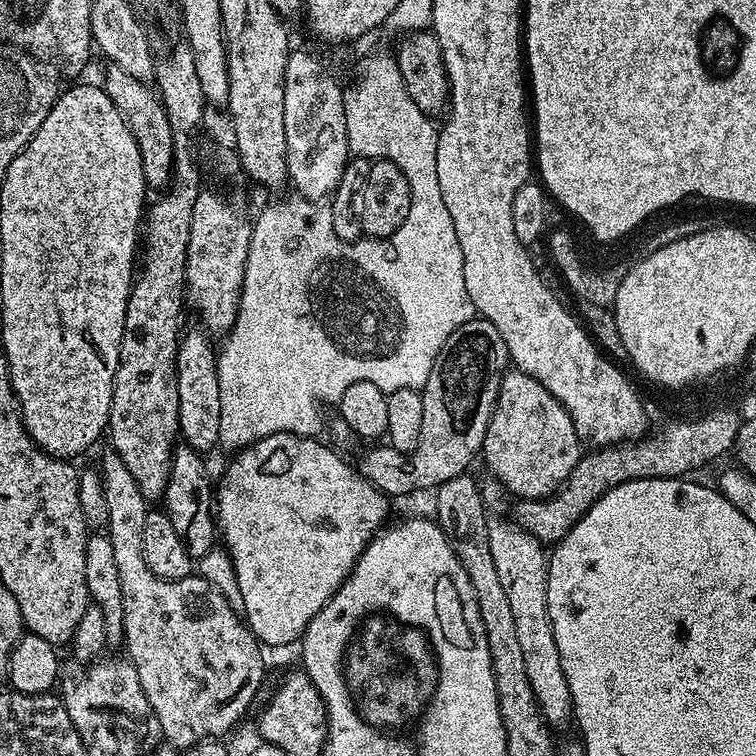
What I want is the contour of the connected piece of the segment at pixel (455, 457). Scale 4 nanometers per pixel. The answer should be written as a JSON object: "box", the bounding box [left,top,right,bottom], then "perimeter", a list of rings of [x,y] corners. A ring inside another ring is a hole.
{"box":[358,316,511,498],"perimeter":[[[478,316],[468,320],[451,334],[443,344],[442,350],[431,367],[430,377],[421,389],[422,423],[415,450],[399,452],[390,446],[372,448],[360,456],[358,471],[376,487],[379,492],[389,498],[408,496],[411,492],[434,490],[450,478],[463,475],[474,460],[483,451],[486,430],[489,429],[490,418],[496,409],[498,390],[501,389],[501,378],[509,369],[511,356],[505,339],[498,333],[498,328],[489,320]]]}

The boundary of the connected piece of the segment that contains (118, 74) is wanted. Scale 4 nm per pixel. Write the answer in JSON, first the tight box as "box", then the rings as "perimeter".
{"box":[102,63,174,189],"perimeter":[[[109,63],[104,72],[102,87],[107,96],[114,102],[118,114],[128,123],[134,142],[138,142],[138,154],[142,158],[142,174],[149,189],[167,189],[172,178],[174,163],[174,134],[170,130],[170,120],[166,118],[164,103],[159,95],[147,83],[138,81],[120,65]]]}

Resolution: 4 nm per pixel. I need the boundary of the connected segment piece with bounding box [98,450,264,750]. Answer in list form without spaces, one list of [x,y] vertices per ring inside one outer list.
[[[108,450],[98,463],[100,481],[104,484],[106,494],[106,506],[108,507],[108,522],[106,525],[106,535],[110,538],[110,543],[114,546],[114,559],[118,561],[118,578],[122,578],[122,598],[124,599],[124,635],[122,637],[123,647],[128,647],[127,659],[138,670],[138,682],[142,682],[142,690],[152,707],[152,715],[158,718],[160,735],[171,747],[187,750],[200,743],[201,740],[209,738],[223,737],[223,732],[228,732],[244,716],[244,711],[252,704],[252,699],[256,696],[256,691],[260,688],[260,683],[264,680],[264,656],[262,645],[257,640],[256,635],[248,629],[247,623],[242,619],[241,613],[236,612],[228,605],[228,600],[211,584],[208,580],[203,580],[199,574],[193,574],[181,580],[163,580],[155,576],[146,566],[146,558],[142,554],[142,526],[146,522],[150,511],[149,501],[144,499],[142,490],[138,490],[138,482],[134,482],[134,474],[126,470],[126,462],[117,452]]]

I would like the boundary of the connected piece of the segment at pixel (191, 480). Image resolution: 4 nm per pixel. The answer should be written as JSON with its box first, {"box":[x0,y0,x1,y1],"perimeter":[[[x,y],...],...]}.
{"box":[162,443,218,558],"perimeter":[[[177,443],[172,450],[172,469],[168,485],[162,497],[163,511],[168,513],[182,546],[193,558],[200,558],[213,551],[218,544],[218,525],[214,515],[214,476],[208,473],[208,464],[201,453],[196,452],[189,444]]]}

